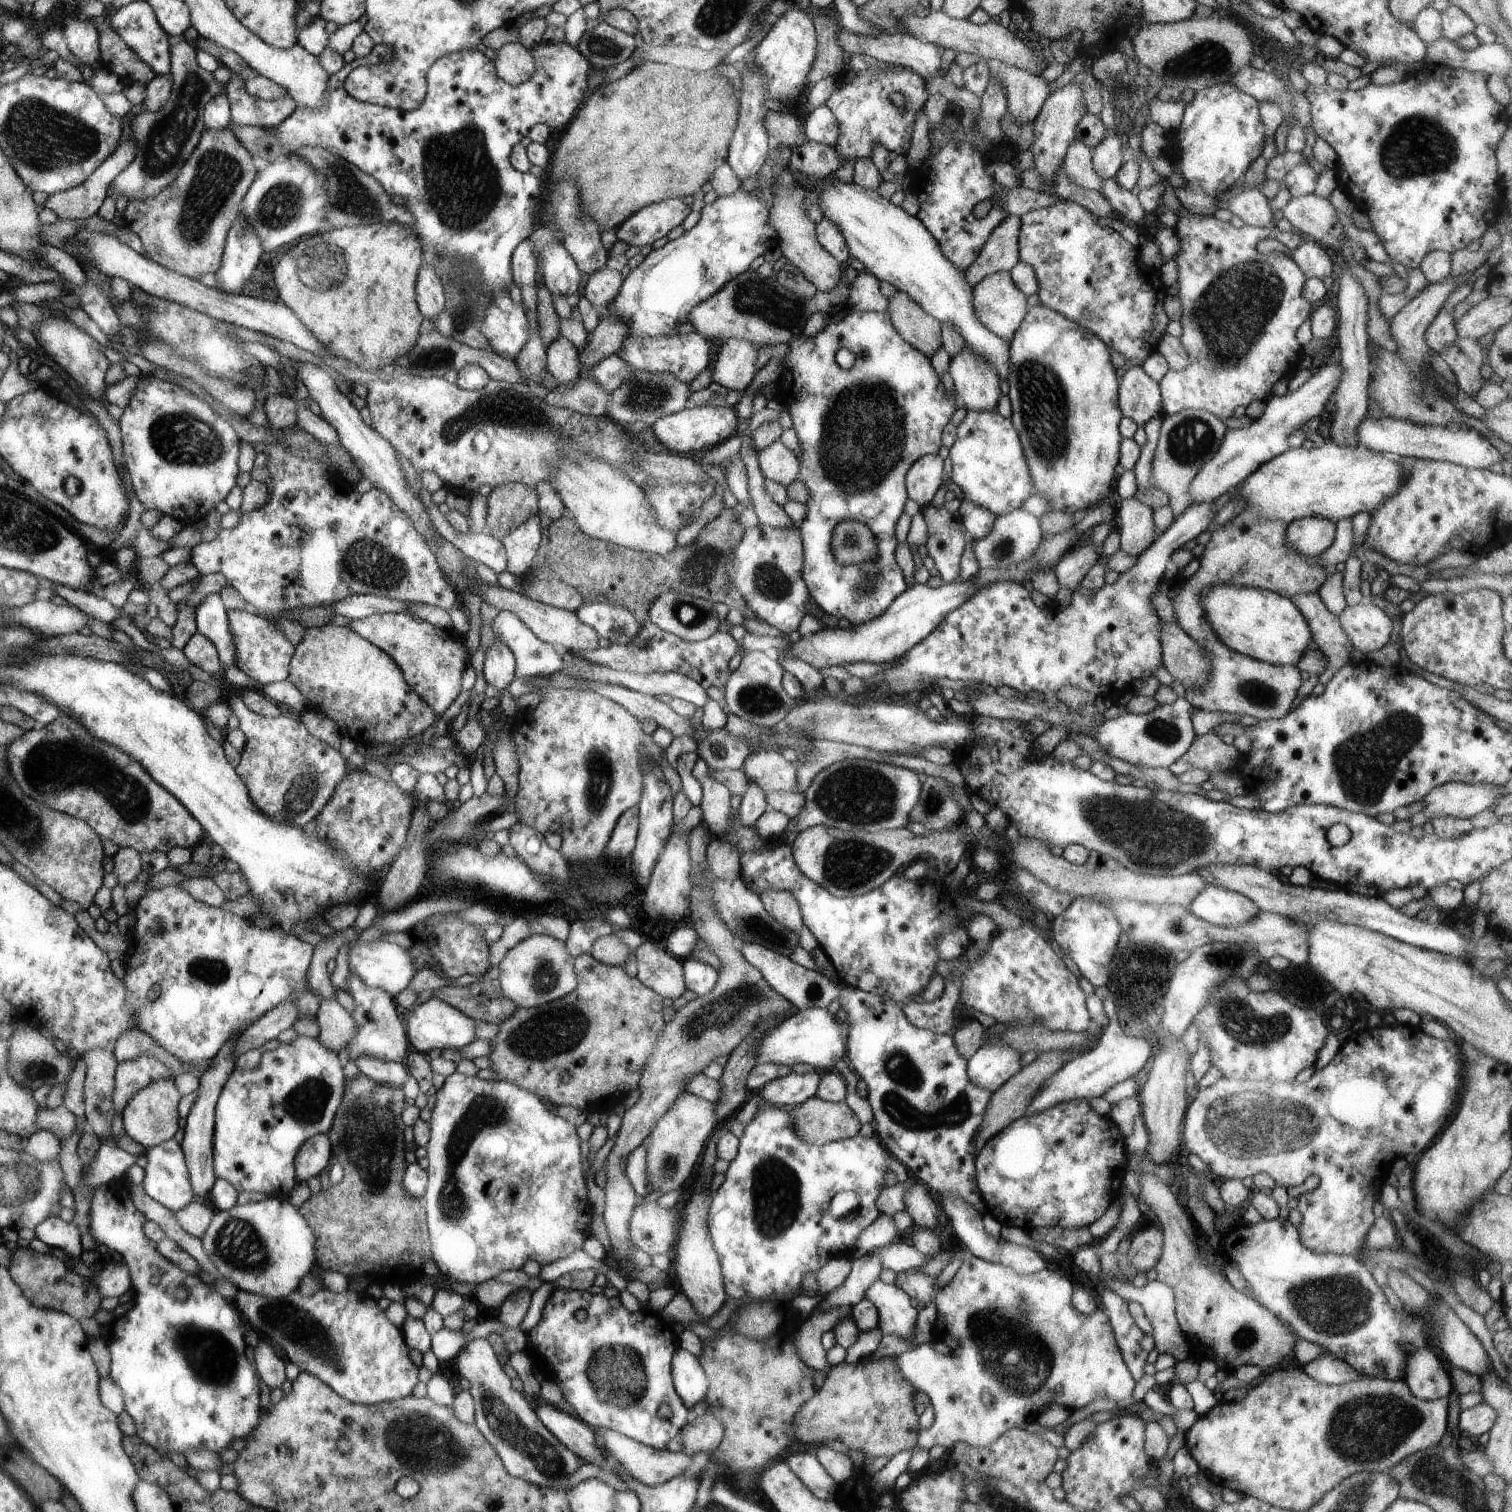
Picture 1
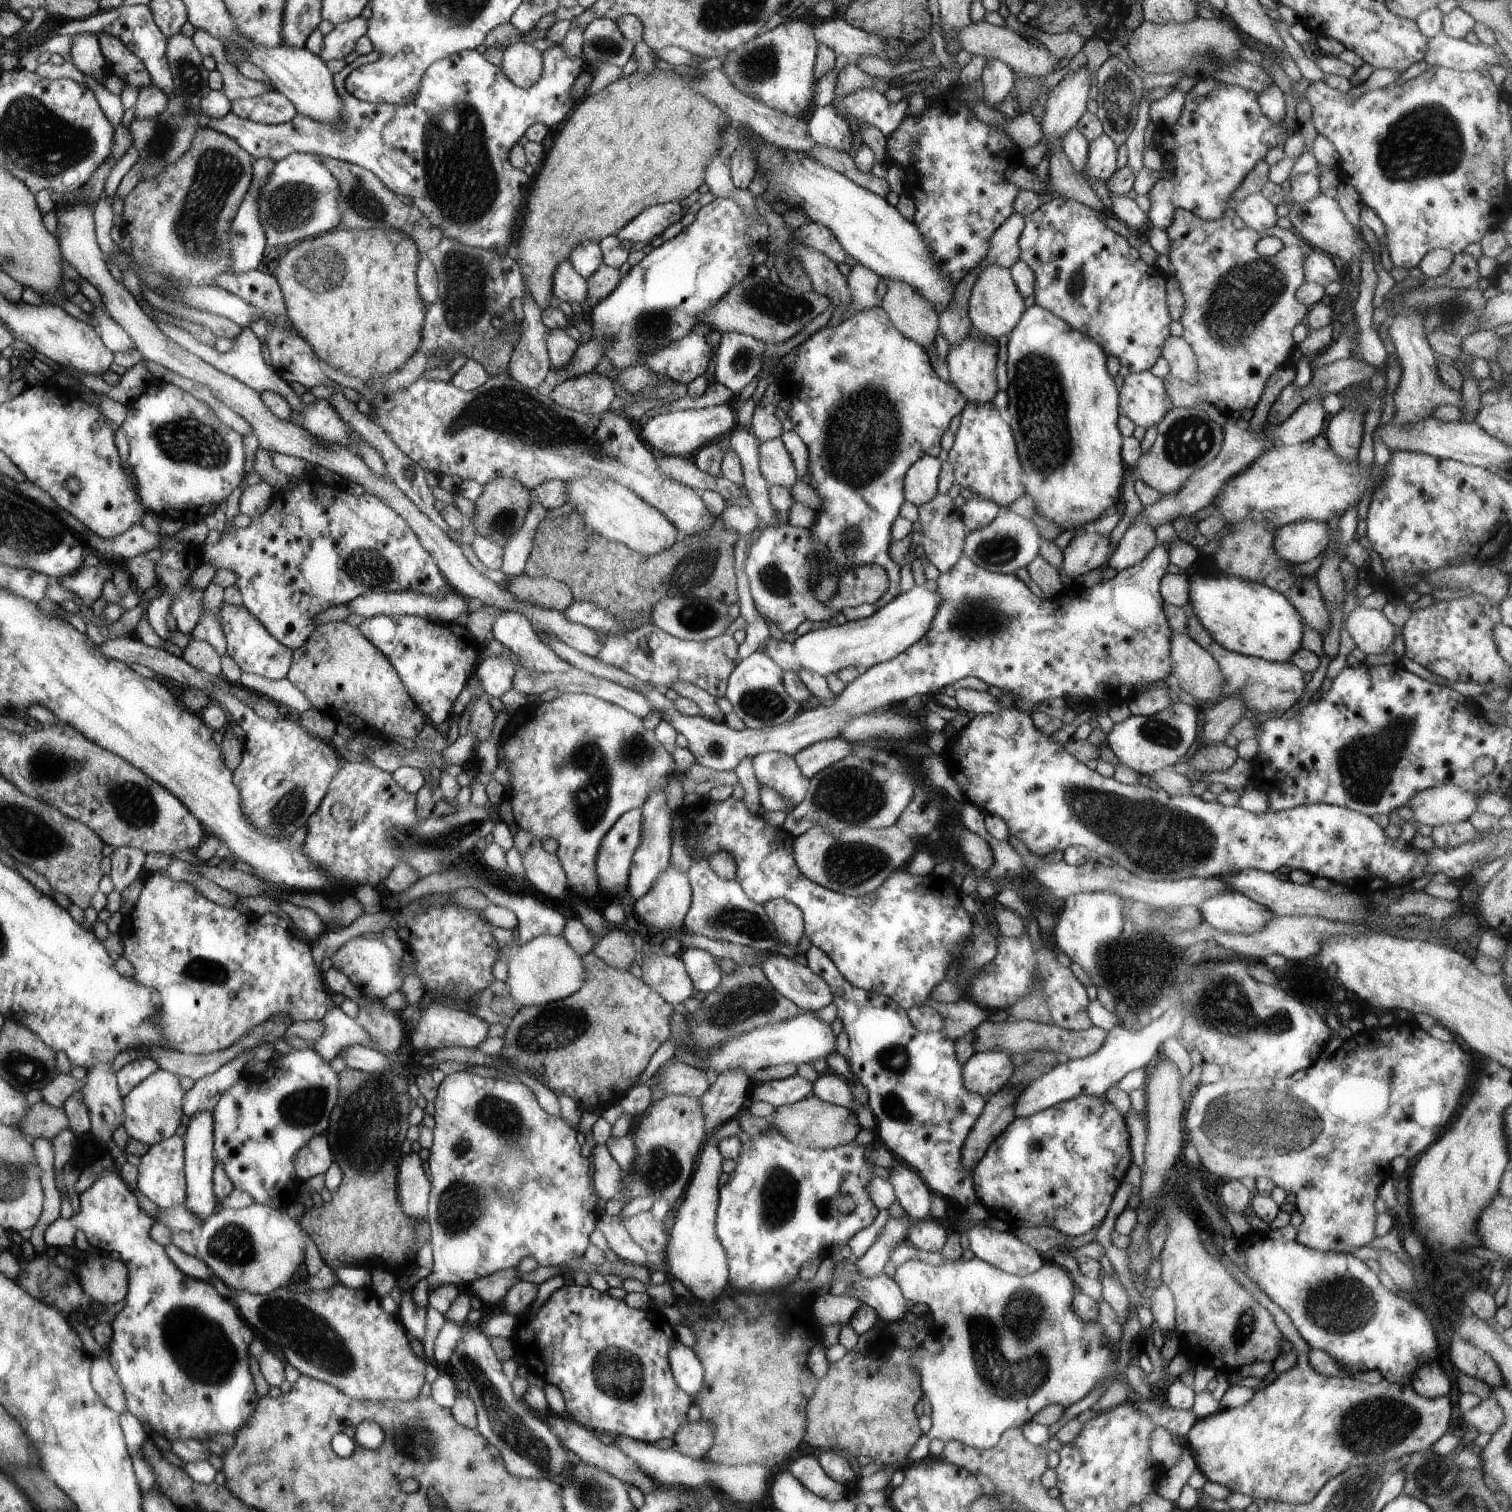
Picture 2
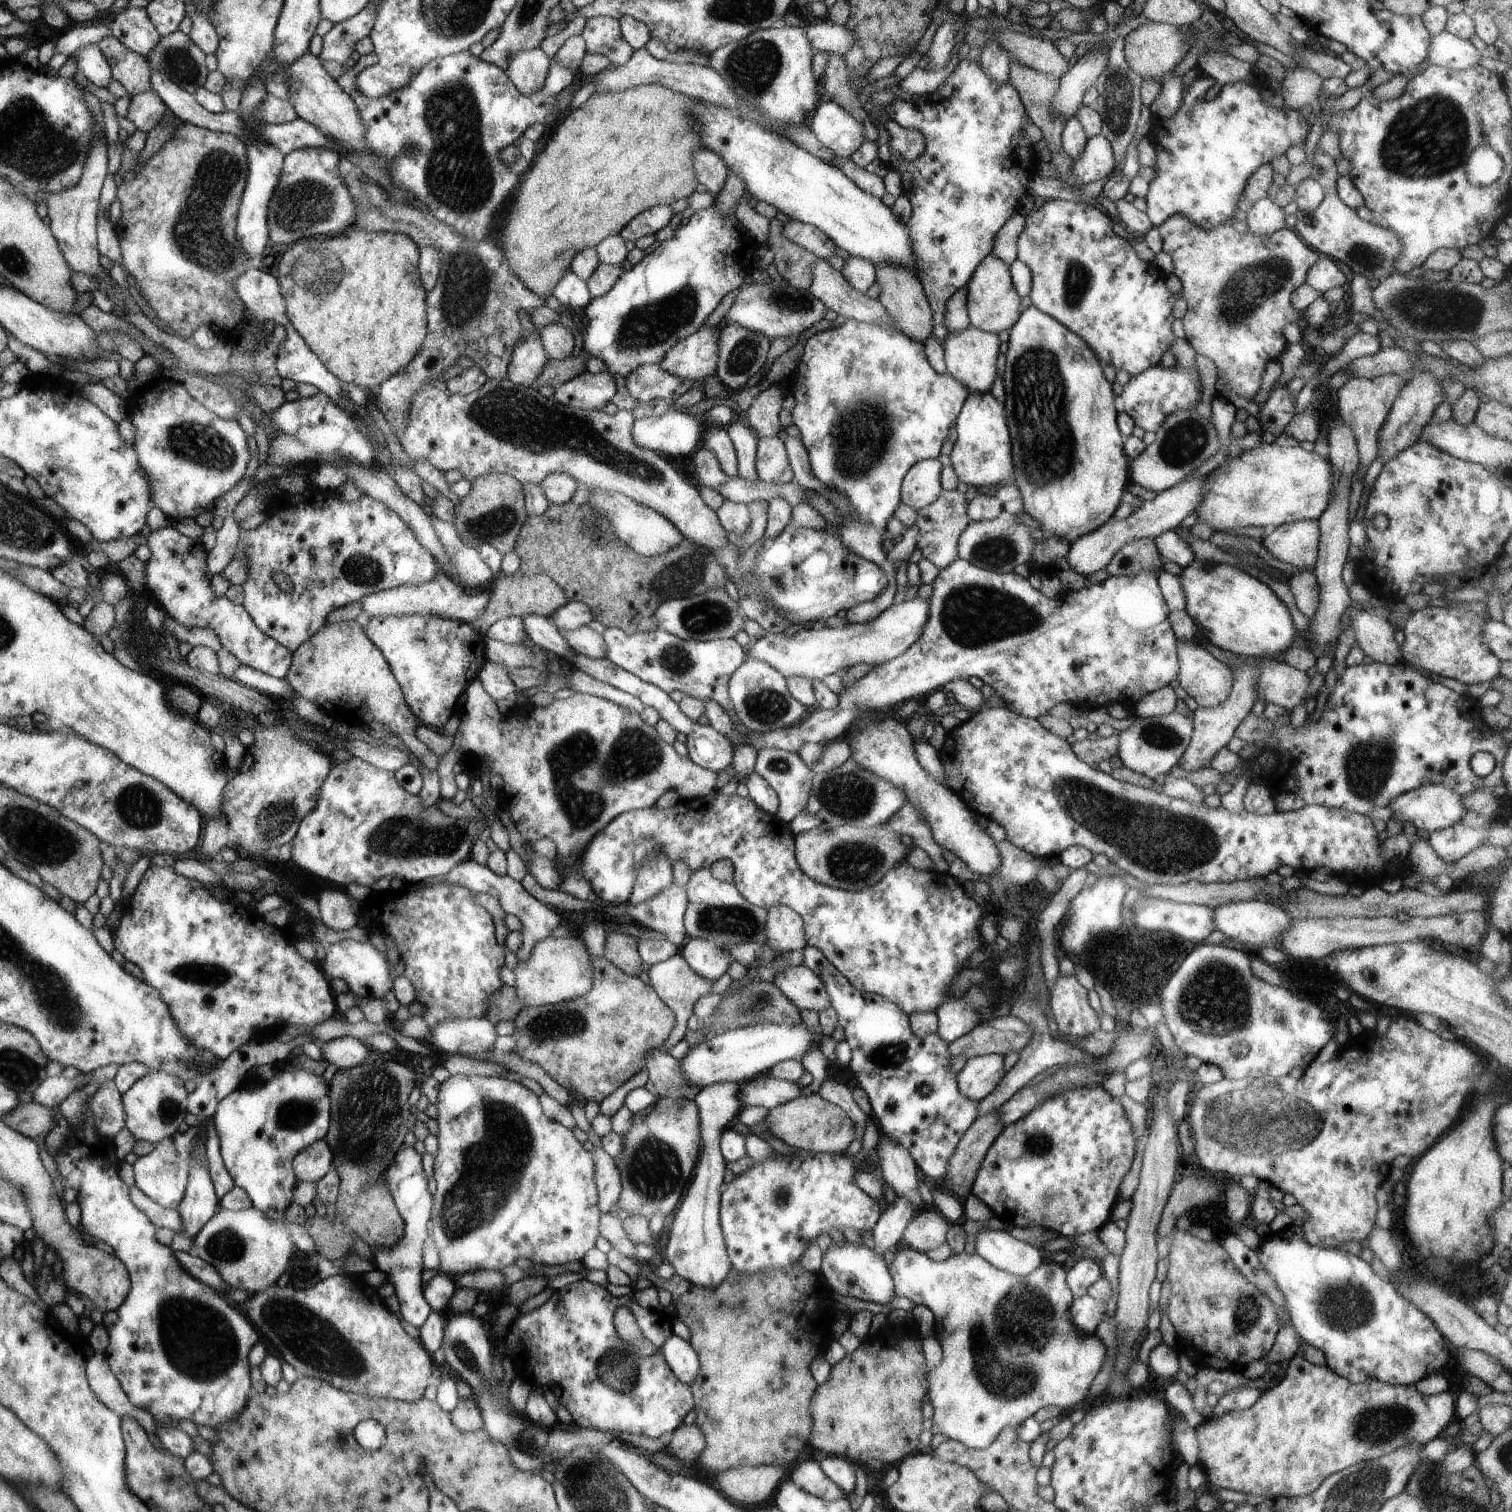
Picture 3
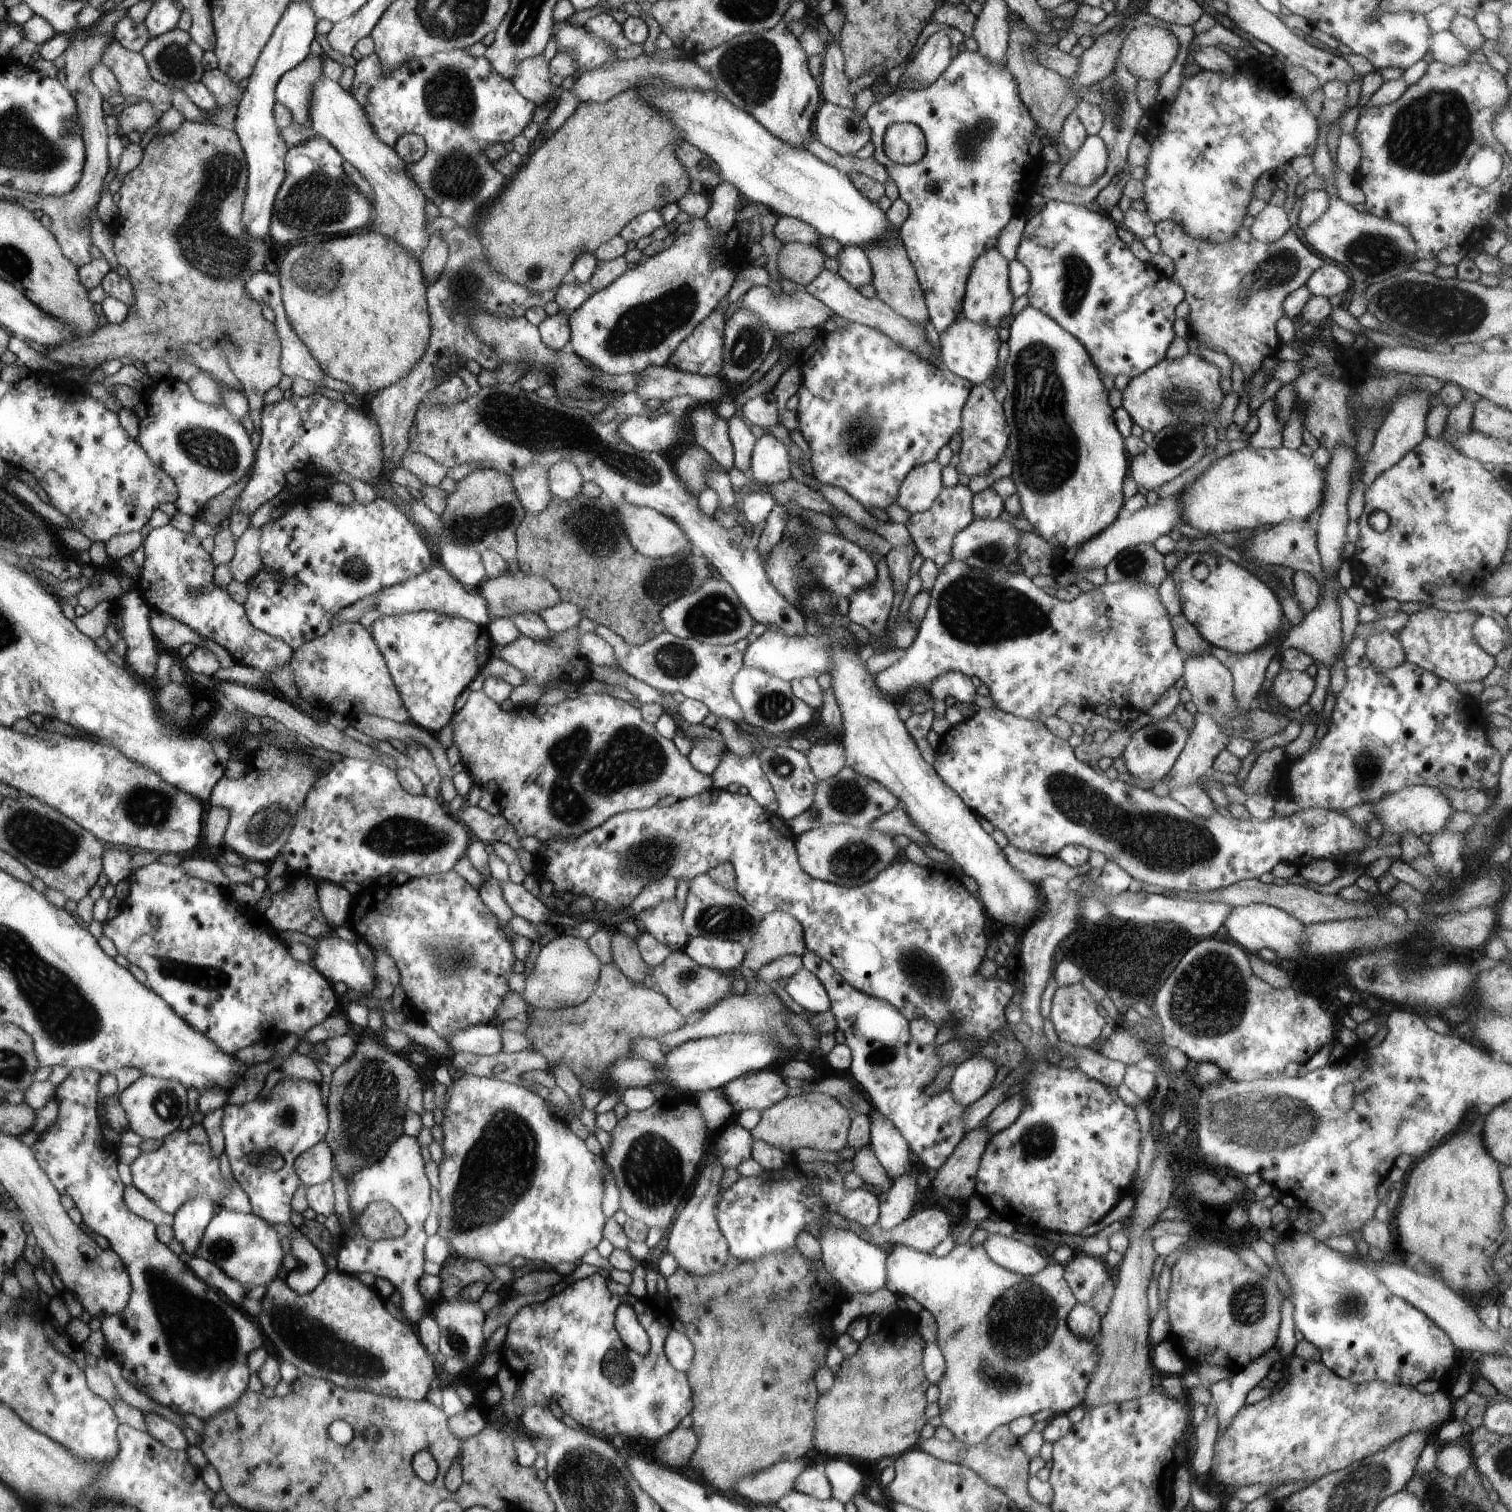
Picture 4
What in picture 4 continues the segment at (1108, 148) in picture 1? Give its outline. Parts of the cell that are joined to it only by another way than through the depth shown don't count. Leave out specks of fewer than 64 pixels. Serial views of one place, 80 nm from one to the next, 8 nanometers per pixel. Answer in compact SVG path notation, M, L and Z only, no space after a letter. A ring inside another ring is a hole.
M1088 135L1066 166L1059 179L1076 187L1090 186L1107 169L1108 153L1104 141L1098 135Z

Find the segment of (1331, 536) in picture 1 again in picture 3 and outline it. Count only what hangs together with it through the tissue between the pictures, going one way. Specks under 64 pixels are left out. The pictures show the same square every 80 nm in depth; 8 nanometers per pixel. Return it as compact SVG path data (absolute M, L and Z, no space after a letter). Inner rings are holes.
M1301 520L1273 527L1260 543L1280 562L1292 564L1300 571L1312 571L1317 563L1320 527L1312 520Z

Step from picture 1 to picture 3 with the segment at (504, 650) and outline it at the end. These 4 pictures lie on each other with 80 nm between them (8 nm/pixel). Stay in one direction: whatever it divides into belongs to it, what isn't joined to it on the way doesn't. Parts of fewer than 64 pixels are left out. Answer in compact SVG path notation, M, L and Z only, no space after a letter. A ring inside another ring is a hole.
M484 663L478 672L478 679L483 684L484 690L496 701L512 697L518 692L509 677L509 668L500 663Z

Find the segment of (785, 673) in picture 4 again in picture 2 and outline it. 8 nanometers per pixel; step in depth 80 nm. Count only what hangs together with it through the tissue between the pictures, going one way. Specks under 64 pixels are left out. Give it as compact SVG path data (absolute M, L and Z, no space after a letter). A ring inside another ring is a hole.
M915 585L910 591L898 595L868 618L847 620L842 625L811 631L799 636L792 643L770 636L762 642L763 651L783 672L797 673L799 670L808 669L826 677L848 667L869 669L897 657L918 642L930 628L940 601L941 597L937 592L927 590L924 585Z

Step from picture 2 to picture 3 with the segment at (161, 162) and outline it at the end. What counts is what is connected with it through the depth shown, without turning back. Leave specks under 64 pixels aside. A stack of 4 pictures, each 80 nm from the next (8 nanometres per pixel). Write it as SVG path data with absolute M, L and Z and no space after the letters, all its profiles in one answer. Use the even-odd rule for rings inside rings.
M179 28L173 33L160 37L160 42L145 56L149 61L153 71L159 72L164 70L168 78L178 87L187 90L194 96L194 91L203 86L206 80L208 69L204 64L207 54L189 37L184 34Z

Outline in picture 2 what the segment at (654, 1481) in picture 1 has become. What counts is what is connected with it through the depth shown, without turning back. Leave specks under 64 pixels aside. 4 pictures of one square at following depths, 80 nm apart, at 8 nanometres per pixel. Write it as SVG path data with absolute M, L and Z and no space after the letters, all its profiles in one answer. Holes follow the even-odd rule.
M613 1436L614 1444L622 1449L622 1452L634 1460L640 1470L648 1476L655 1478L664 1485L683 1485L694 1489L703 1488L706 1485L712 1486L718 1494L730 1496L738 1502L760 1502L769 1493L769 1484L774 1471L761 1464L749 1464L728 1466L719 1465L708 1458L693 1459L678 1451L671 1449L659 1449L650 1443L637 1441L628 1437Z

